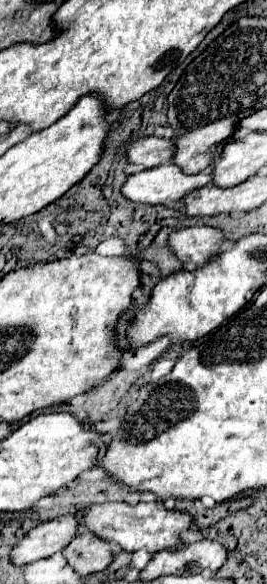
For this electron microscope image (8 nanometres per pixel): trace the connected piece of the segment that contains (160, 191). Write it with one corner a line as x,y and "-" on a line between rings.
169,162
131,174
121,186
121,194
131,202
169,206
171,202
179,202
187,192
201,188
209,182
209,172
187,176
181,172
179,166

